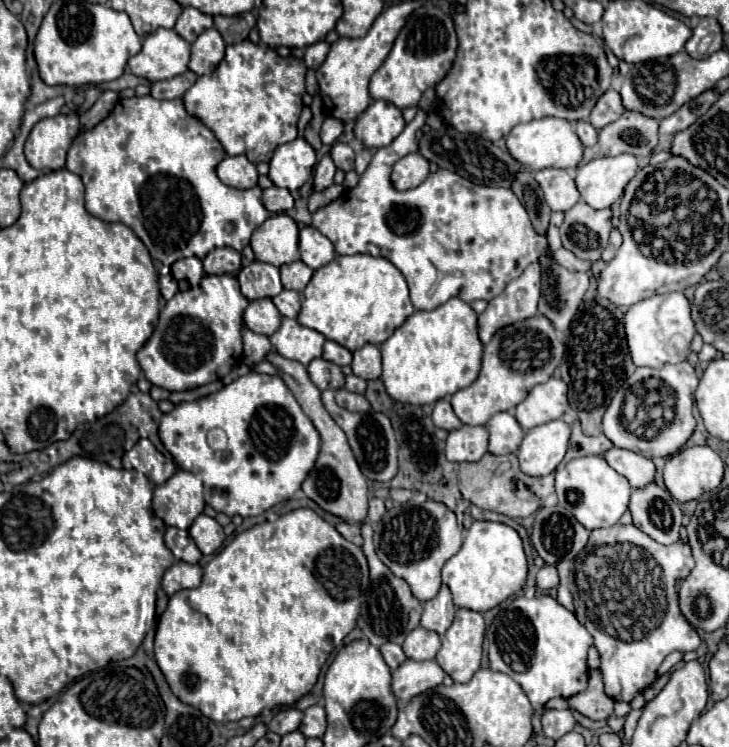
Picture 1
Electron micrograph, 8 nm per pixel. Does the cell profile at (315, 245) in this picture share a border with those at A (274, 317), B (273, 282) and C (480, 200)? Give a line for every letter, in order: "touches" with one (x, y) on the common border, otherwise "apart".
A: apart
B: apart
C: touches (325, 236)

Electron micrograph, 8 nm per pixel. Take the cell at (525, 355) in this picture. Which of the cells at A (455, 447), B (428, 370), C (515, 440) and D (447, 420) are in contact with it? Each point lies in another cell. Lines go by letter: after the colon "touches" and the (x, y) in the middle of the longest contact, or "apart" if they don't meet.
A: touches (474, 425)
B: touches (476, 377)
C: touches (496, 413)
D: touches (454, 411)

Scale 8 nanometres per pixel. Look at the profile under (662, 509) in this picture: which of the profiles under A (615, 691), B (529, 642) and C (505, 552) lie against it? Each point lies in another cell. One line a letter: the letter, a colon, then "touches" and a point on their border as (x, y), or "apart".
A: touches (651, 536)
B: apart
C: apart

